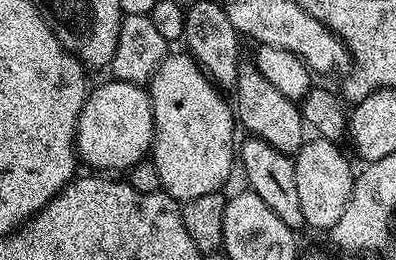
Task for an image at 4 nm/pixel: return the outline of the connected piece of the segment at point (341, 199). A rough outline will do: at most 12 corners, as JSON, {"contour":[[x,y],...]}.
{"contour":[[308,138],[293,155],[304,224],[341,221],[357,171],[338,142]]}

